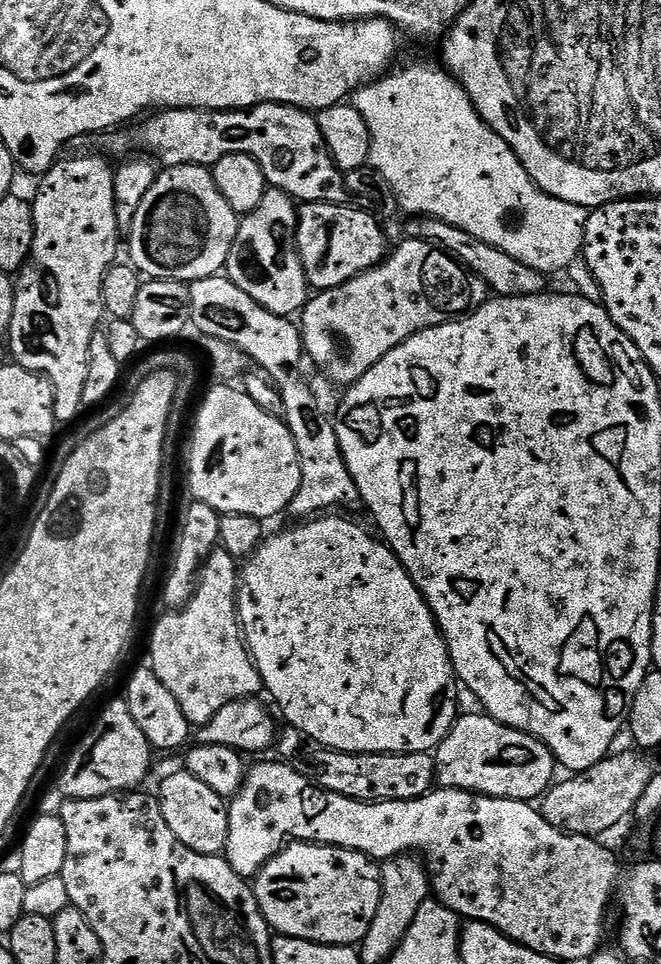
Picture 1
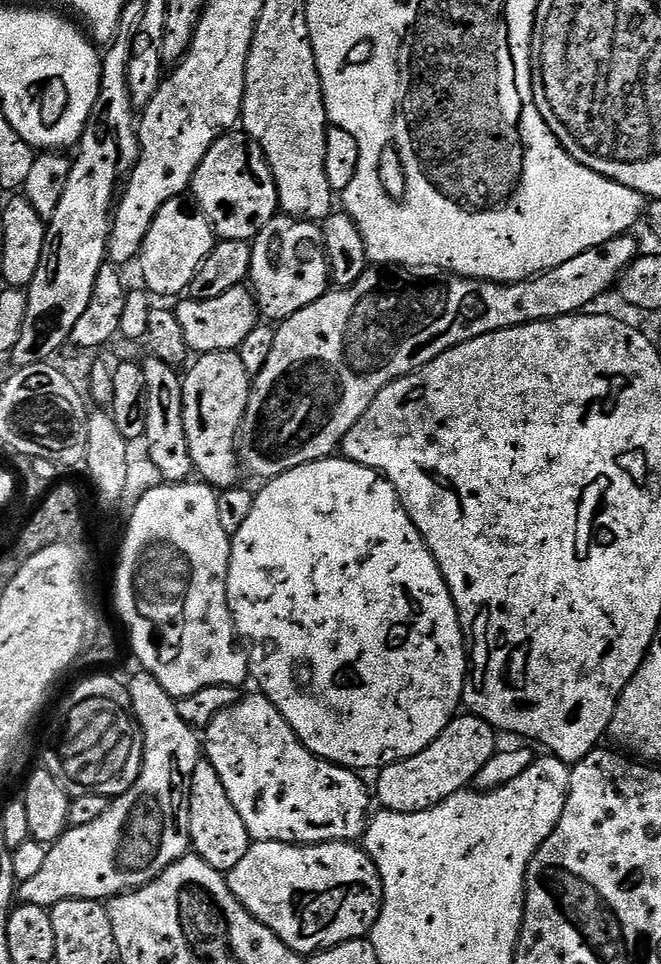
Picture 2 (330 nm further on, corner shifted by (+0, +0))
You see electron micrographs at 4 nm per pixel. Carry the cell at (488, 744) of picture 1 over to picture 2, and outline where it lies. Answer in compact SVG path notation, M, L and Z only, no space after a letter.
M471 714L453 716L446 730L442 730L426 750L379 769L376 788L374 784L375 799L376 796L380 799L379 807L389 812L421 812L455 792L465 791L475 781L478 770L482 770L498 751L496 736L497 729L482 718Z

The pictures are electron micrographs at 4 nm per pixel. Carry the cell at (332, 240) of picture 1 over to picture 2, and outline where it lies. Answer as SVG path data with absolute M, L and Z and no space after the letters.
M278 214L266 222L256 239L251 241L251 246L250 291L259 315L265 321L286 321L329 291L324 230L319 223Z

